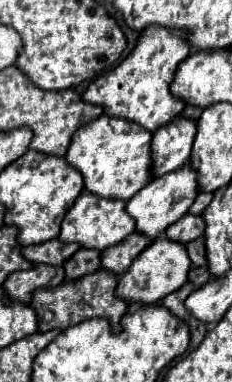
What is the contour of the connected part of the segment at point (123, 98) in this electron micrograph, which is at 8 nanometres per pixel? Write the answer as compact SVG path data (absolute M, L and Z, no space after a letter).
M151 25L143 31L129 57L115 69L99 75L87 87L83 99L93 105L101 105L105 109L105 115L125 117L153 133L185 109L185 101L171 93L171 81L175 77L177 65L189 53L191 45L187 45L187 41L179 37L179 33L171 33L171 29L163 29L159 25Z

